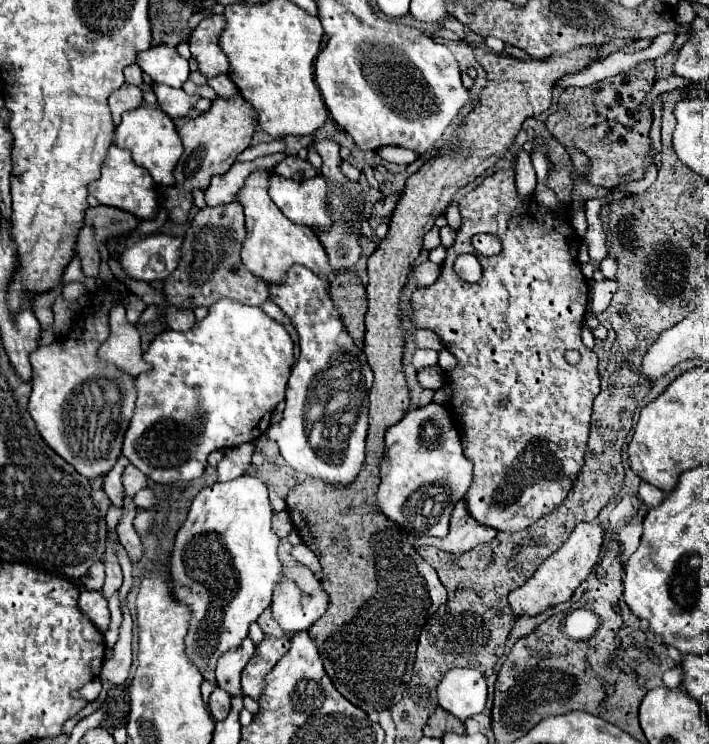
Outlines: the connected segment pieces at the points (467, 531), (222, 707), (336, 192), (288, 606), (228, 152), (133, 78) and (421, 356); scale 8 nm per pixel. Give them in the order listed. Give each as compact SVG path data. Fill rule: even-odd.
M460 500L452 512L452 520L450 520L450 532L444 538L433 538L429 536L409 537L410 542L415 548L422 545L436 546L444 552L452 552L452 554L462 554L468 552L472 548L476 548L478 544L490 542L496 536L494 528L488 528L484 524L478 524L466 508L466 502Z
M216 688L212 694L210 694L210 714L214 716L214 720L224 720L230 712L230 696L228 692L224 692L222 688Z
M320 140L320 142L316 142L316 150L318 150L318 154L320 154L322 162L326 166L326 168L322 168L321 176L326 178L328 184L330 184L326 204L328 204L328 212L332 212L330 214L332 228L328 228L328 230L314 228L314 232L316 232L318 240L322 242L326 254L328 254L328 262L332 266L332 270L338 272L338 270L346 270L346 268L354 266L358 262L360 254L362 254L362 248L360 248L360 230L362 230L360 216L364 212L364 202L366 200L364 200L364 192L362 192L360 184L350 182L340 170L340 162L342 162L342 158L338 156L340 146L332 140Z
M286 510L282 512L274 512L272 516L272 530L274 534L280 538L280 546L278 546L278 556L280 556L280 562L282 562L282 580L278 582L276 586L276 592L272 596L272 616L274 620L280 624L280 628L292 636L294 632L302 632L302 630L308 630L328 608L328 594L324 592L320 580L314 576L314 572L310 572L306 566L302 566L300 562L296 562L290 554L292 550L292 544L286 540L286 536L292 532L292 520L288 516Z
M234 94L232 98L216 98L212 100L210 110L202 112L198 118L188 120L178 132L184 144L184 154L176 166L176 186L164 188L162 186L162 204L170 210L170 218L174 222L186 222L190 208L194 204L192 190L206 190L210 178L214 174L224 174L234 164L236 156L250 146L250 140L256 132L258 120L256 110L240 96Z
M130 64L130 66L126 66L124 74L126 74L126 82L128 82L128 84L136 84L136 86L142 84L142 70L140 70L138 64Z
M416 350L412 362L418 370L422 370L426 366L436 366L438 364L438 352L436 350Z

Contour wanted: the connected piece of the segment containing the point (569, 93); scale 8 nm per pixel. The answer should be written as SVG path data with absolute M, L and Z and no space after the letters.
M646 60L636 64L630 72L604 78L584 88L570 86L560 94L558 112L548 116L546 128L566 148L580 148L588 154L592 160L592 170L588 174L590 184L612 190L644 178L650 164L648 132L652 124L652 112L644 104L644 98L656 82L654 76L654 60Z

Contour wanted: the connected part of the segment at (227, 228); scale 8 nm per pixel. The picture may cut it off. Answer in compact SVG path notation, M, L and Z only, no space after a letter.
M236 202L216 208L204 208L192 220L184 246L182 260L178 268L168 276L164 294L168 302L176 308L198 308L212 306L220 298L230 298L246 306L262 306L268 300L268 286L256 278L240 260L240 248L246 238L242 206Z

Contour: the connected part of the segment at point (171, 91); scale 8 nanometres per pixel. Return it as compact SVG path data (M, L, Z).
M152 84L152 88L154 88L154 94L158 98L160 108L170 118L186 116L198 100L198 96L188 96L182 88L170 88L170 86L164 86L164 84Z

